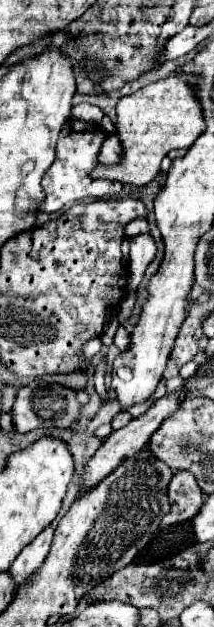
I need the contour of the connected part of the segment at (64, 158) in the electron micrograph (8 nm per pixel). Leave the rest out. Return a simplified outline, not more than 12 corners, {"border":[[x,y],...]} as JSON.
{"border":[[70,118],[42,180],[40,212],[82,198],[112,198],[116,180],[94,180],[106,132]]}

